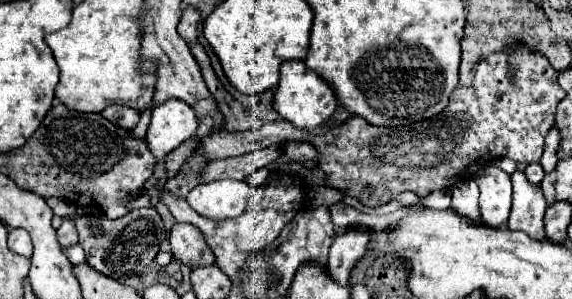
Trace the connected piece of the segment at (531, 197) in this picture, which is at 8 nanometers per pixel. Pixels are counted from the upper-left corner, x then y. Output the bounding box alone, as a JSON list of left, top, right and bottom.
[507,171,547,239]

